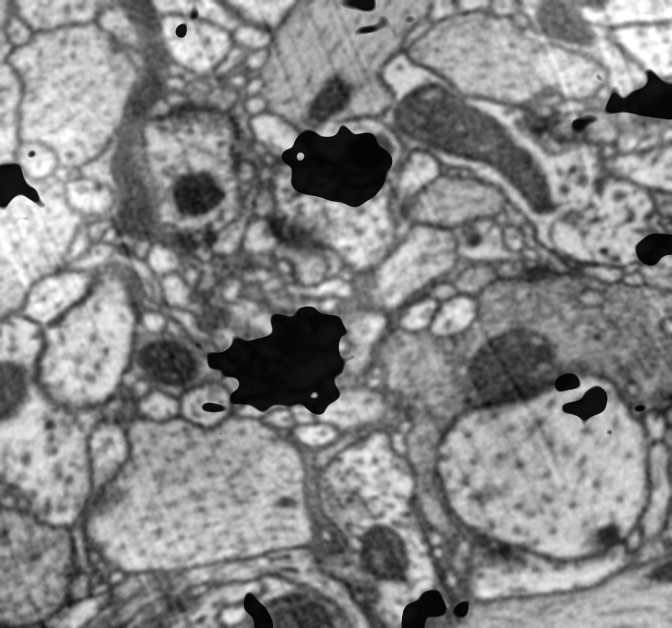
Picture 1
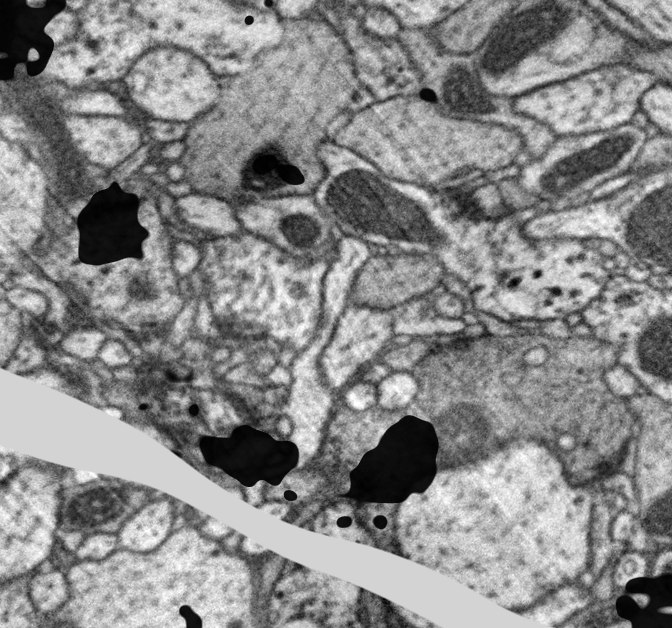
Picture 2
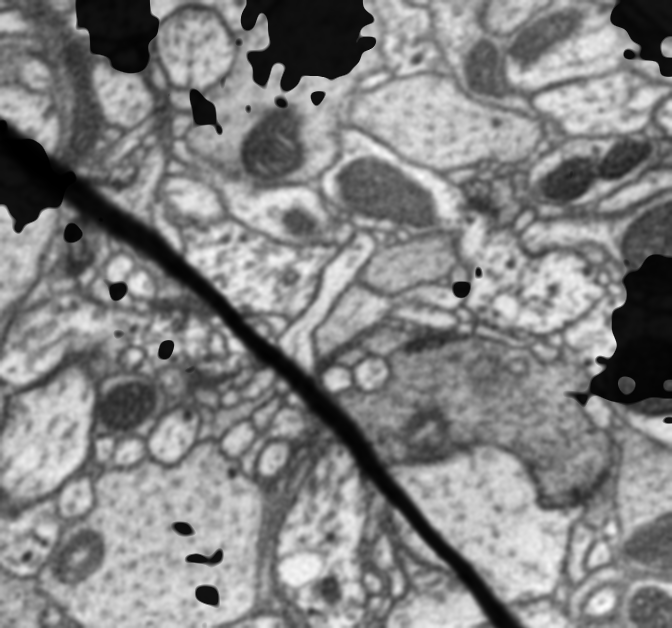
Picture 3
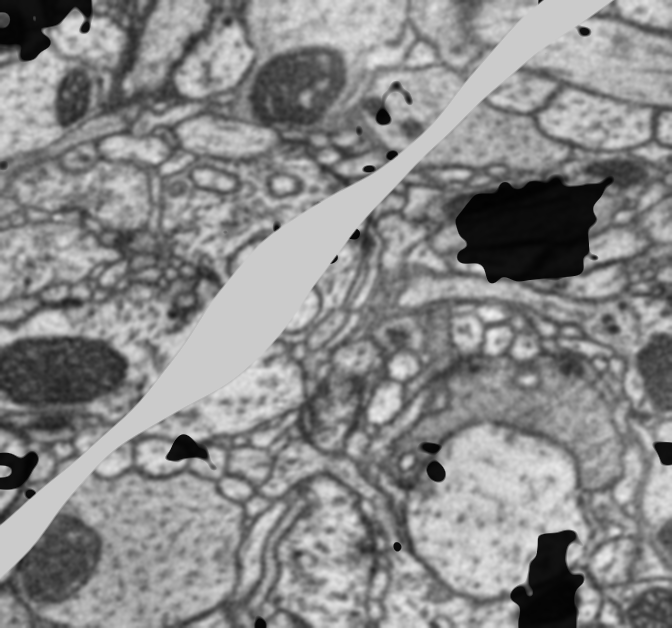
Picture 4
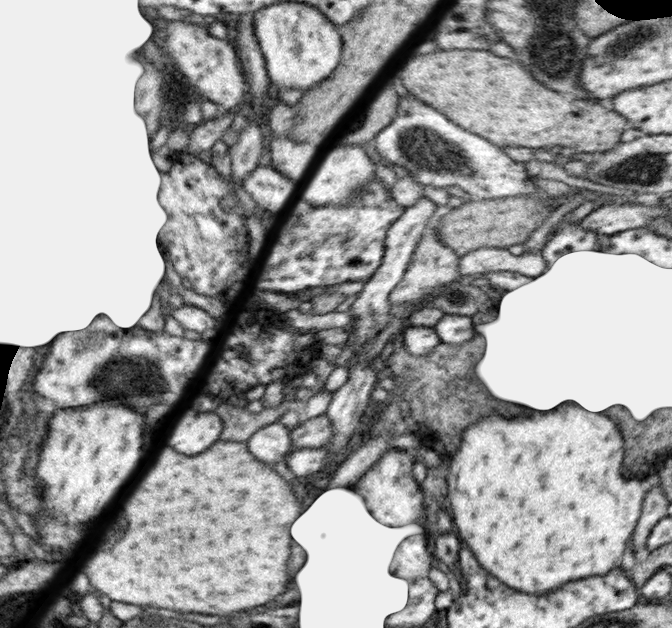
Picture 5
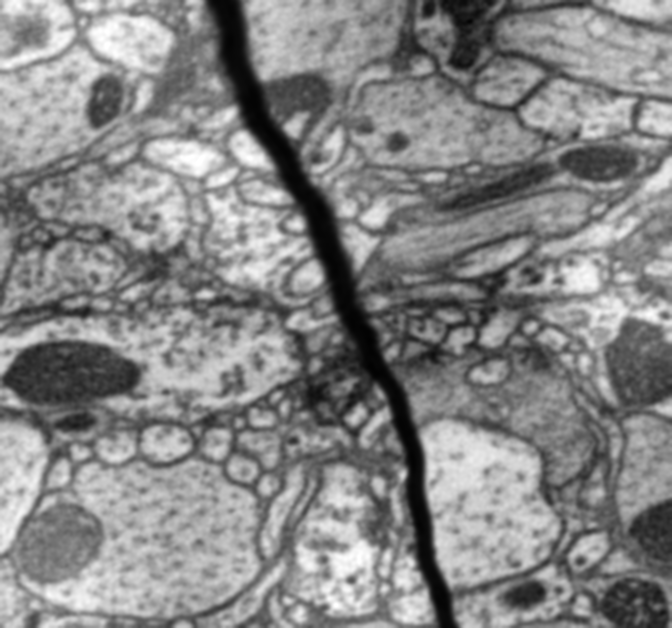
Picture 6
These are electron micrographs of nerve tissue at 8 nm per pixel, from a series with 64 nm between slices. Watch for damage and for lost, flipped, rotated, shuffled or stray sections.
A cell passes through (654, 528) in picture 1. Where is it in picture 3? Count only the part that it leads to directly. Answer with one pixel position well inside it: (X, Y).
(584, 536)

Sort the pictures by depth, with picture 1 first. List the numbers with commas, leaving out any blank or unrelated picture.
1, 2, 3, 5, 6, 4

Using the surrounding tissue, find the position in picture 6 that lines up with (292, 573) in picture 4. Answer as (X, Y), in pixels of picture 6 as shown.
(310, 562)

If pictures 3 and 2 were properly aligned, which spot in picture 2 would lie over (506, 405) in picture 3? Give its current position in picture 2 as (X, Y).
(532, 392)

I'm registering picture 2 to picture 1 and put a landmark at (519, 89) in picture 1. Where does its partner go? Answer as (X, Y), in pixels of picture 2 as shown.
(440, 169)

